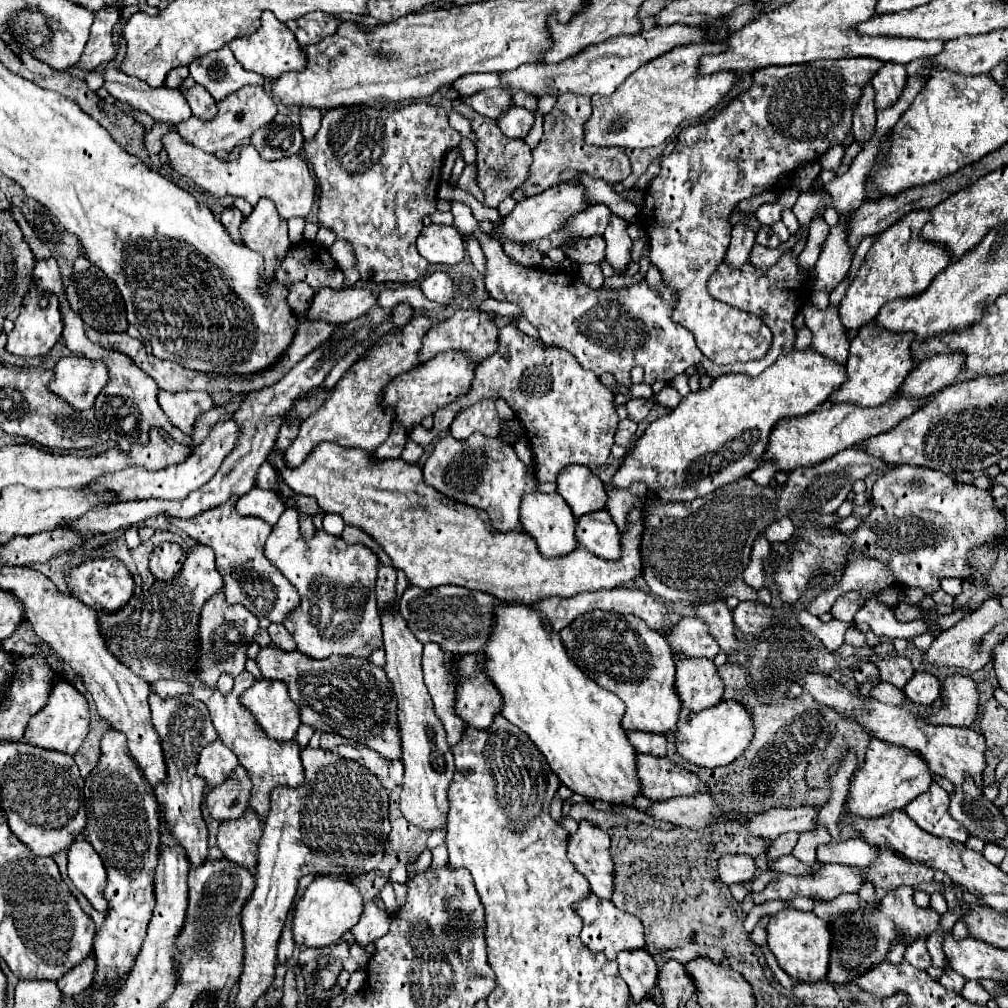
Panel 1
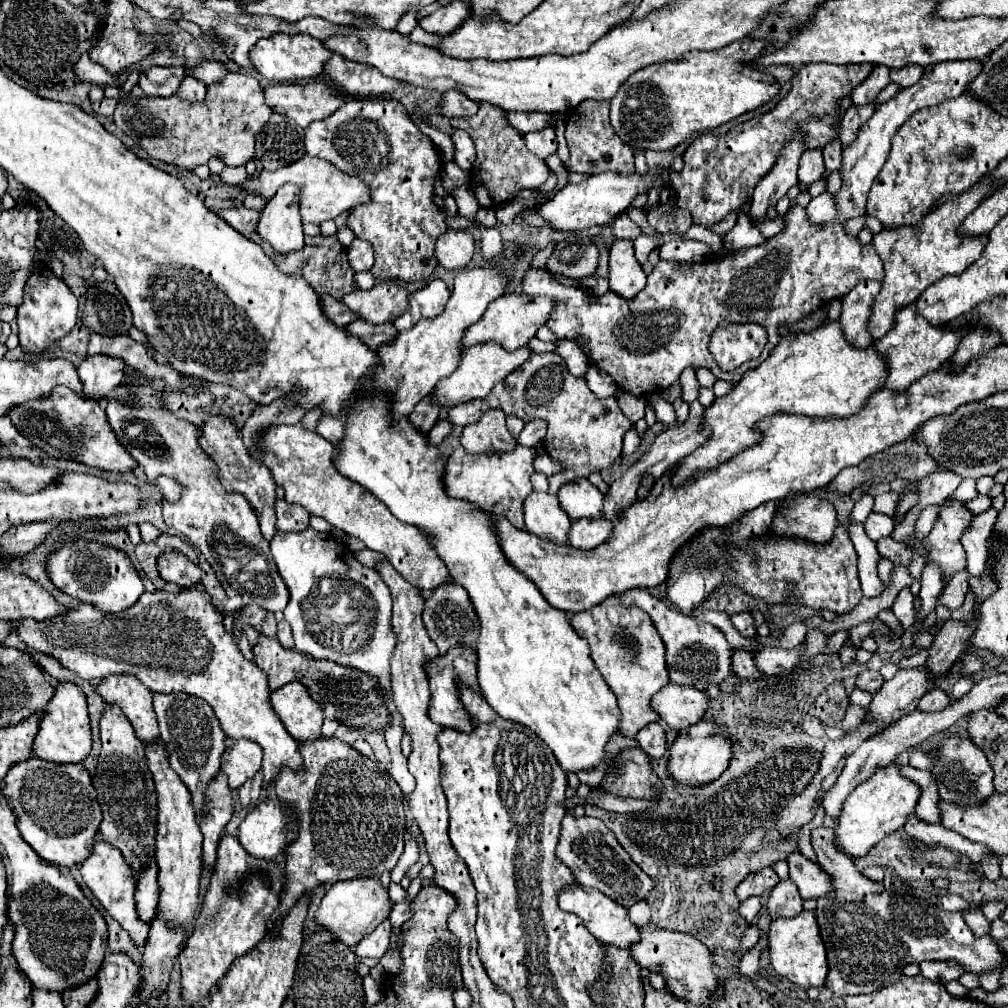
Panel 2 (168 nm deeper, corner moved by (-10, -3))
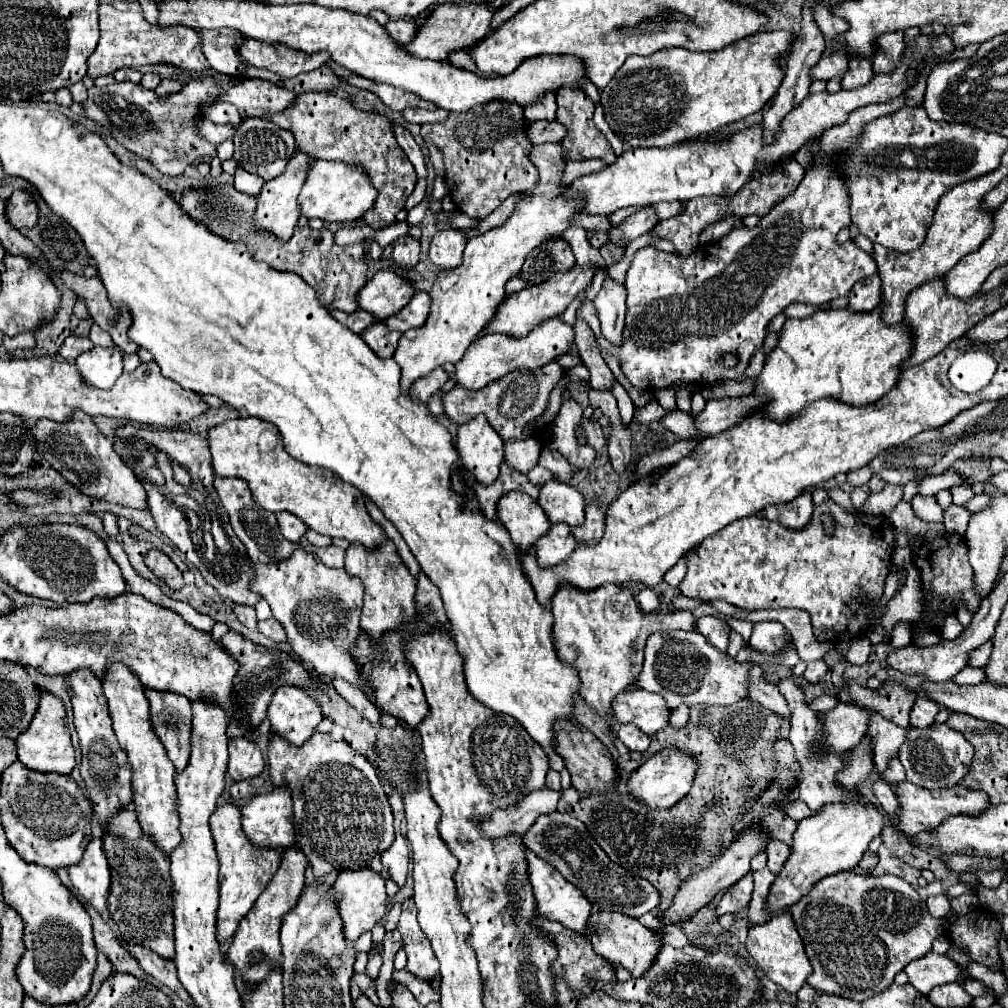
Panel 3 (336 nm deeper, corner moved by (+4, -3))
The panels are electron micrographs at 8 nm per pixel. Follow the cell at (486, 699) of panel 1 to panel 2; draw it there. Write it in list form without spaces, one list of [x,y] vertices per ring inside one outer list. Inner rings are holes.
[[[454,646],[450,648],[444,656],[436,656],[426,664],[426,676],[430,684],[430,708],[428,716],[432,722],[444,726],[444,728],[456,728],[456,730],[466,730],[472,728],[472,720],[468,720],[468,714],[464,714],[464,708],[460,700],[456,698],[458,692],[458,682],[468,684],[470,688],[476,688],[476,652],[470,646]]]

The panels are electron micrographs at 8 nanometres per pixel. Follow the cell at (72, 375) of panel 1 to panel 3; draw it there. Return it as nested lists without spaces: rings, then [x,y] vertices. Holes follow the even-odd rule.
[[[92,348],[76,358],[76,366],[86,384],[108,390],[122,374],[122,352],[118,348]]]

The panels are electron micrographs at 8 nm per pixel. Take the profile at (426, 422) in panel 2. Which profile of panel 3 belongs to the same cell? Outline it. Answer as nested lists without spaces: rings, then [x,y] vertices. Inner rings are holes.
[[[436,368],[432,374],[418,378],[412,388],[410,388],[410,396],[422,404],[428,404],[428,400],[446,384],[446,372],[444,368]]]

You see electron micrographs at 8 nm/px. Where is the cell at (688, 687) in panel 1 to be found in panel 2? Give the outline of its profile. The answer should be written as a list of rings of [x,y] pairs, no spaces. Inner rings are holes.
[[[668,684],[652,696],[650,706],[670,730],[680,732],[702,720],[708,708],[708,696],[696,688]]]

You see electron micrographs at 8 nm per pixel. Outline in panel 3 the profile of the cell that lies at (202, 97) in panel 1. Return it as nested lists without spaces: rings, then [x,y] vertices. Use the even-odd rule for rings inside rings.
[[[164,78],[162,82],[160,82],[160,86],[154,90],[158,96],[172,96],[172,94],[176,94],[176,92],[180,92],[180,88],[182,88],[182,84],[178,82],[178,80],[170,80],[170,78]]]

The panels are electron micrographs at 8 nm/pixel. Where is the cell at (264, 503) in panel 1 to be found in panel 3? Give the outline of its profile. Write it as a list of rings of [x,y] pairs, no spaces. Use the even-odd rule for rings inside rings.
[[[278,512],[276,518],[278,518],[278,526],[282,528],[282,536],[286,536],[286,540],[290,542],[298,542],[308,530],[306,524],[302,524],[302,520],[292,516],[290,512]]]

